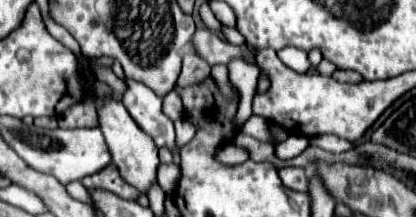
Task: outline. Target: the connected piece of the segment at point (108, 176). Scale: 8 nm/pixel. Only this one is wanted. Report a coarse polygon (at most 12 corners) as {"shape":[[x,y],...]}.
{"shape":[[117,166],[83,178],[85,188],[105,188],[125,200],[141,196],[121,178]]}

